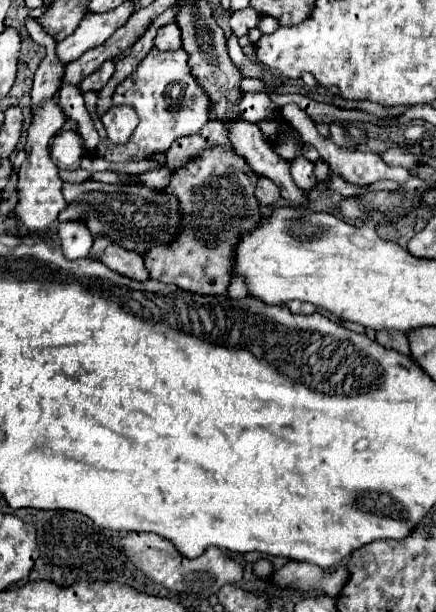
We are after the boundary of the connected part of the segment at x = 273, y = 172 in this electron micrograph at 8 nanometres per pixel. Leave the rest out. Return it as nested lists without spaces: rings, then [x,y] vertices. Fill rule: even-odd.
[[[239,117],[229,127],[229,137],[233,149],[247,161],[247,165],[251,165],[255,173],[265,175],[279,185],[281,197],[289,199],[291,205],[301,205],[307,201],[305,191],[299,189],[289,175],[289,161],[273,151],[257,125],[251,125],[243,117]]]

